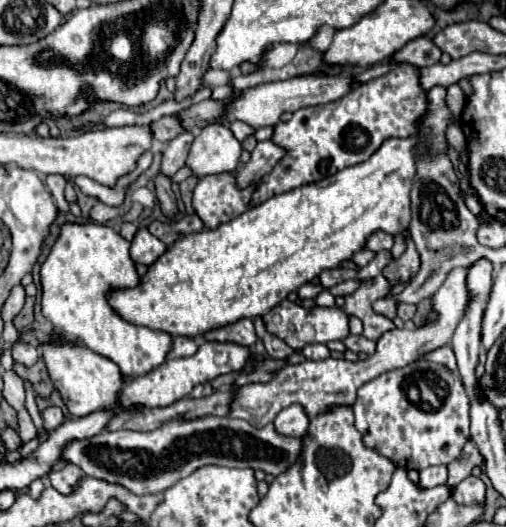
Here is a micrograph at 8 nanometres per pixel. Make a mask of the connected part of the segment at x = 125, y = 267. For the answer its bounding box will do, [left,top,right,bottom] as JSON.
[40,223,174,381]

